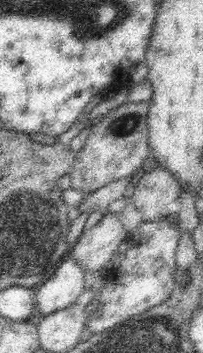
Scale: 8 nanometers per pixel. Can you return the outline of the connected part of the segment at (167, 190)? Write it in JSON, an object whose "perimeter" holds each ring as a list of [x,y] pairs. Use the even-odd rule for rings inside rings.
{"perimeter":[[[155,168],[140,174],[134,182],[134,194],[130,201],[142,214],[143,222],[156,222],[170,215],[168,205],[179,199],[183,187],[172,172]]]}

